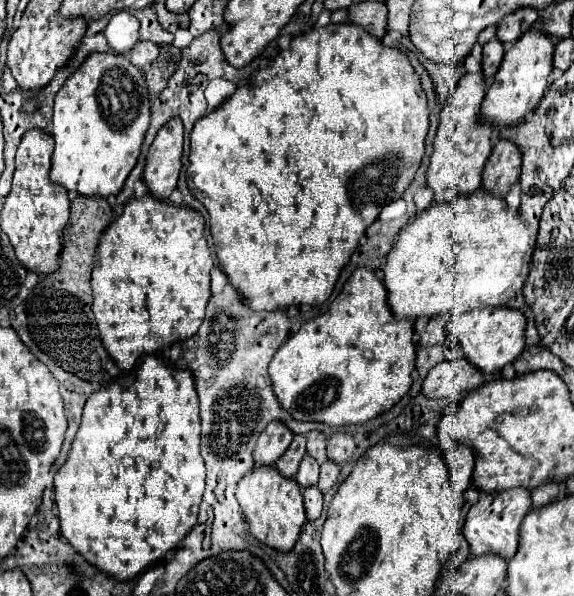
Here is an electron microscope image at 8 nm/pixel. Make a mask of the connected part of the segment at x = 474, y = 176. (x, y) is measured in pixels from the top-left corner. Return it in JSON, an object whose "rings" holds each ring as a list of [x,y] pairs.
{"rings":[[[480,71],[468,73],[460,79],[458,87],[454,89],[452,97],[446,101],[442,109],[438,133],[434,139],[434,151],[426,171],[426,185],[432,189],[436,203],[454,201],[462,195],[472,195],[474,191],[480,189],[482,167],[492,151],[492,143],[490,143],[492,127],[488,123],[480,123],[478,119],[482,99],[484,99],[482,73]]]}

